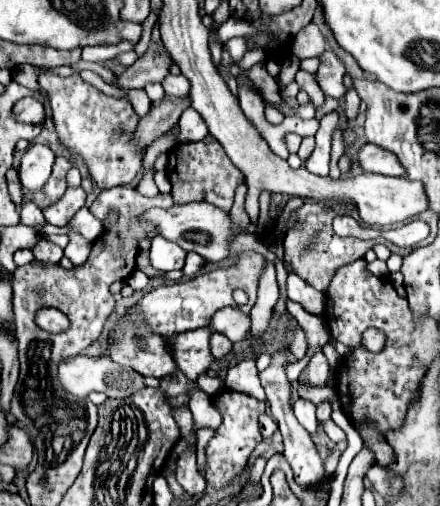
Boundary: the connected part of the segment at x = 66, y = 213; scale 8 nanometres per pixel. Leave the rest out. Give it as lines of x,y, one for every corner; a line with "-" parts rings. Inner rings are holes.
78,186
78,188
68,188
66,194
44,208
44,218
48,224
54,224
54,226
66,226
68,220
84,206
86,202
86,192

